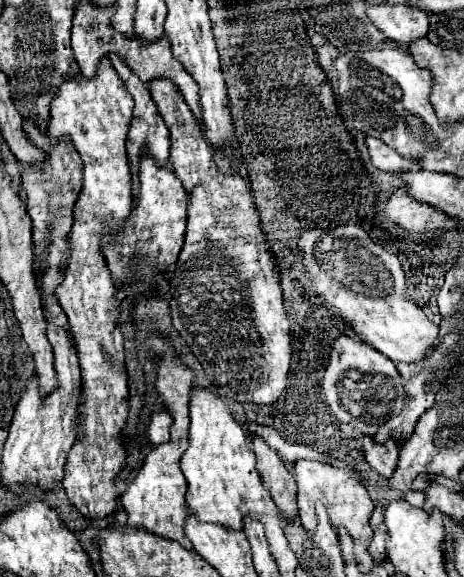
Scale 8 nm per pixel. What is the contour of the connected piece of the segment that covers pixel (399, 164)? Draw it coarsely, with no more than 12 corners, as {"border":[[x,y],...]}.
{"border":[[366,137],[372,163],[382,171],[422,169],[376,137]]}

